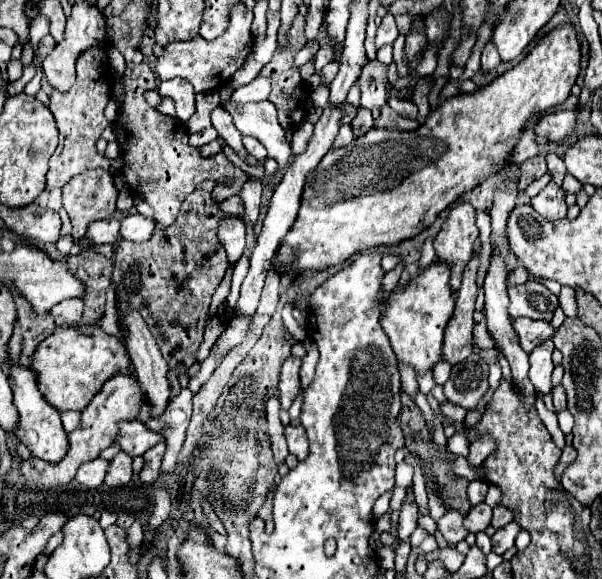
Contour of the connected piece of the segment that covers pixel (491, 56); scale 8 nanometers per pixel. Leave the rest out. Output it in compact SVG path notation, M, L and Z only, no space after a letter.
M486 42L484 50L482 50L482 68L484 68L484 70L490 70L490 68L498 66L498 62L500 62L498 50L494 48L492 42Z

